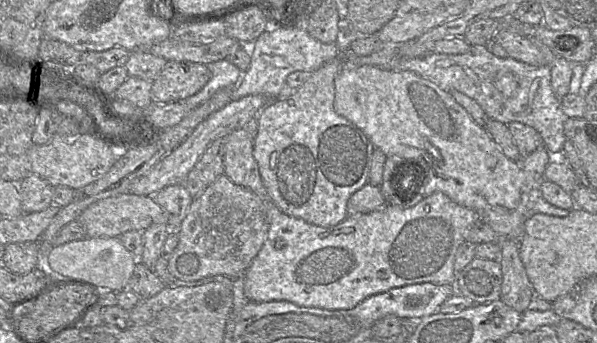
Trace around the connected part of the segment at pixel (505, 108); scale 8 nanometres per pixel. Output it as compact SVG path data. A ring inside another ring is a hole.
M385 46L368 56L356 56L348 49L344 55L346 66L370 65L387 71L411 71L431 81L444 91L457 90L478 103L490 120L508 125L520 122L534 128L541 135L549 154L563 153L567 140L564 122L567 118L551 86L551 65L533 66L513 58L498 58L485 46L471 46L465 54L432 53L425 57L401 59L396 46Z

